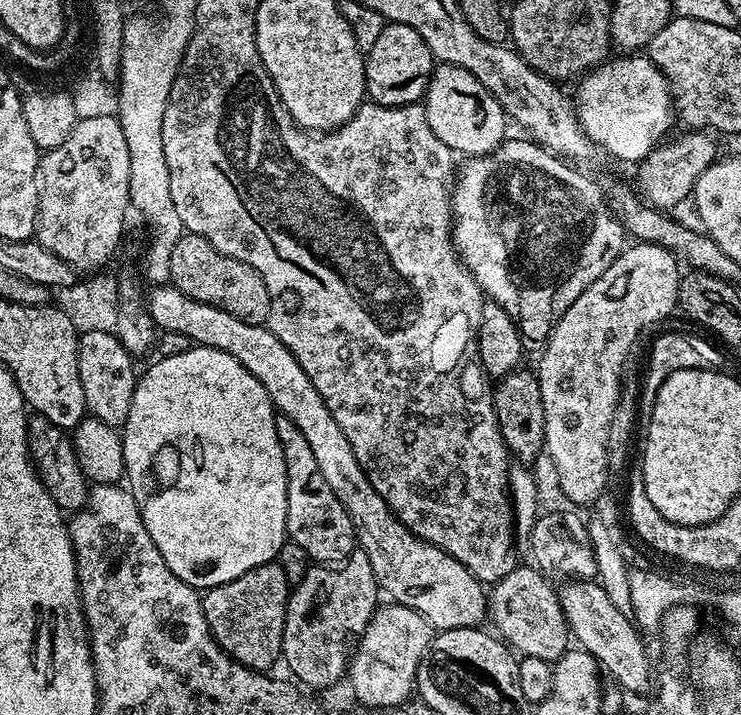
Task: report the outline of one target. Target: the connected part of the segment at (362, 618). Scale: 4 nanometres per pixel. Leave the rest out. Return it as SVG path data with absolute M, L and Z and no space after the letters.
M359 548L353 549L341 566L316 564L309 567L301 581L289 593L286 622L283 624L281 659L297 677L294 678L301 685L306 684L304 686L309 689L328 688L339 679L341 681L347 673L351 644L364 632L379 600L379 584L374 578L370 560Z

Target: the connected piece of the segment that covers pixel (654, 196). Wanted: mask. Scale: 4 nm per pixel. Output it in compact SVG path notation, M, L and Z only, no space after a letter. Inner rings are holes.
M688 130L684 135L661 143L652 149L647 158L637 163L636 174L639 182L636 188L641 199L658 211L670 212L680 202L691 197L700 177L711 164L715 163L719 153L709 133L702 130ZM672 140L672 141L671 141Z

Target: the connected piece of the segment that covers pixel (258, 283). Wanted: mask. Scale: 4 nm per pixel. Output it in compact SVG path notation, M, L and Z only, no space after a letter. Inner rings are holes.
M191 234L181 235L180 240L174 246L174 254L170 254L170 274L168 279L172 287L182 290L190 298L194 298L203 304L218 306L218 310L226 310L226 314L234 314L234 318L242 318L242 322L267 325L270 314L270 294L266 290L266 282L246 262L238 258L230 258L222 254L206 238Z

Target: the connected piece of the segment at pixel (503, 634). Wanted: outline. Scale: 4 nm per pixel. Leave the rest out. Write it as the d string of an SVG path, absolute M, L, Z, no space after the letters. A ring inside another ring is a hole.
M518 566L491 589L488 598L490 624L492 620L493 626L491 625L491 627L498 633L499 639L503 640L509 648L515 650L520 656L542 658L549 662L555 662L570 647L568 620L559 603L553 597L551 600L550 597L543 596L540 592L528 596L528 591L535 584L540 584L546 580L546 576L535 566L527 567Z

